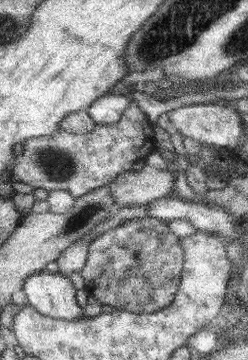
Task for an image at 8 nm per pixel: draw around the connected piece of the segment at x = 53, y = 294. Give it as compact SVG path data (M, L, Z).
M46 270L32 274L25 281L23 290L28 299L28 305L32 305L42 315L70 320L71 322L75 322L83 317L83 308L78 306L76 291L66 275L52 274Z

